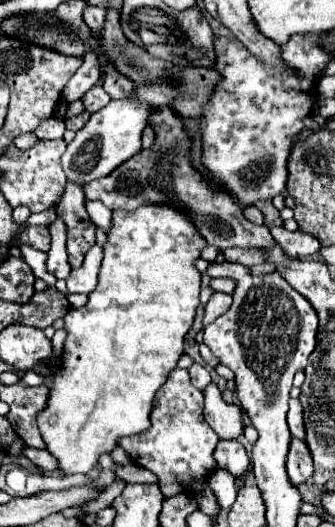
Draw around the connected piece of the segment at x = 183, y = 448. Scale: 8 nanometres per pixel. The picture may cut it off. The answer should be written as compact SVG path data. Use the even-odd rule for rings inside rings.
M175 368L169 372L169 378L161 390L151 410L151 428L145 434L125 436L119 446L131 456L137 466L151 470L159 478L159 488L165 498L179 492L189 492L193 478L207 478L215 470L213 450L219 442L219 436L209 428L203 418L203 394L197 390L187 370Z

